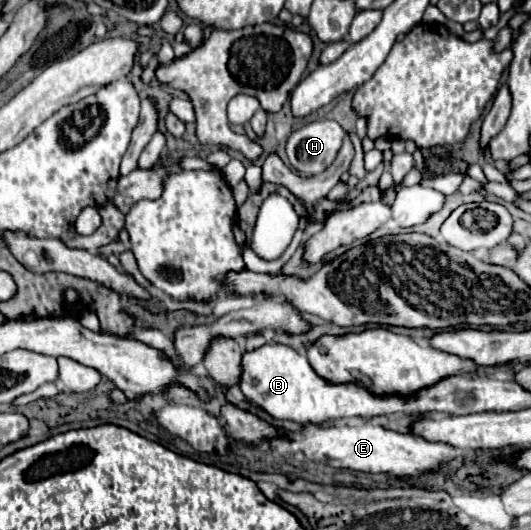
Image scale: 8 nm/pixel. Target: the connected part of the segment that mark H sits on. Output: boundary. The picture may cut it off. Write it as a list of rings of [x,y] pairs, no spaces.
[[[316,120],[294,130],[286,142],[286,154],[292,168],[304,174],[316,174],[328,168],[340,146],[344,130],[334,120]]]

